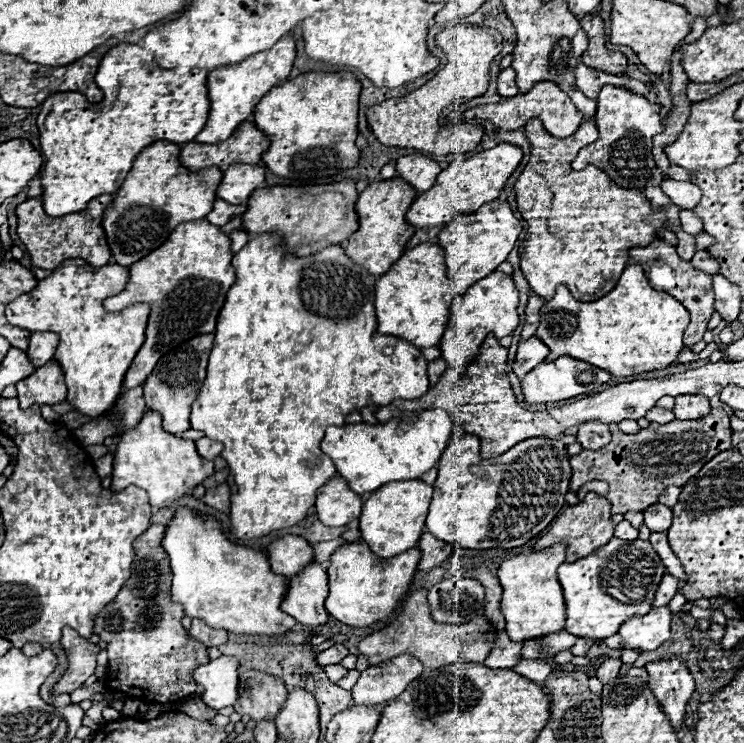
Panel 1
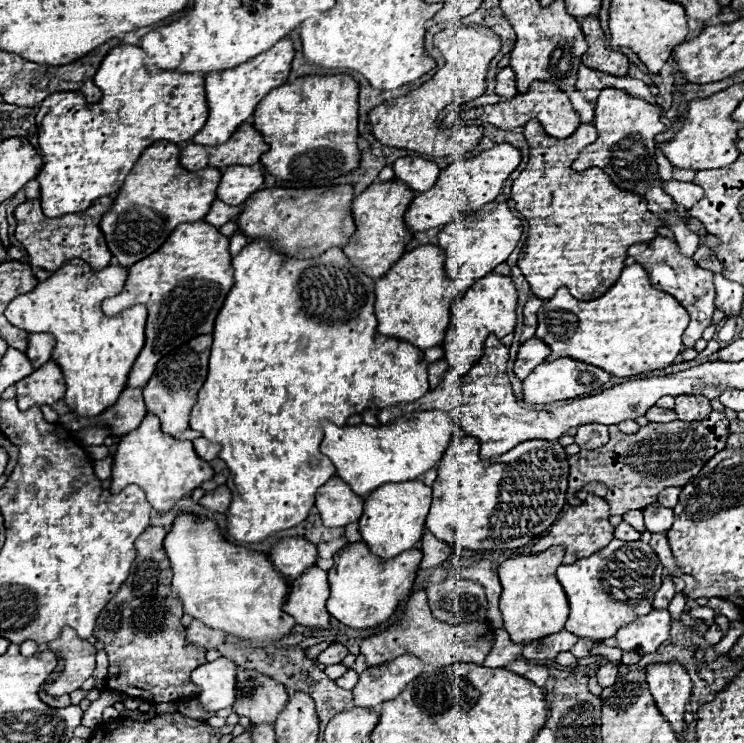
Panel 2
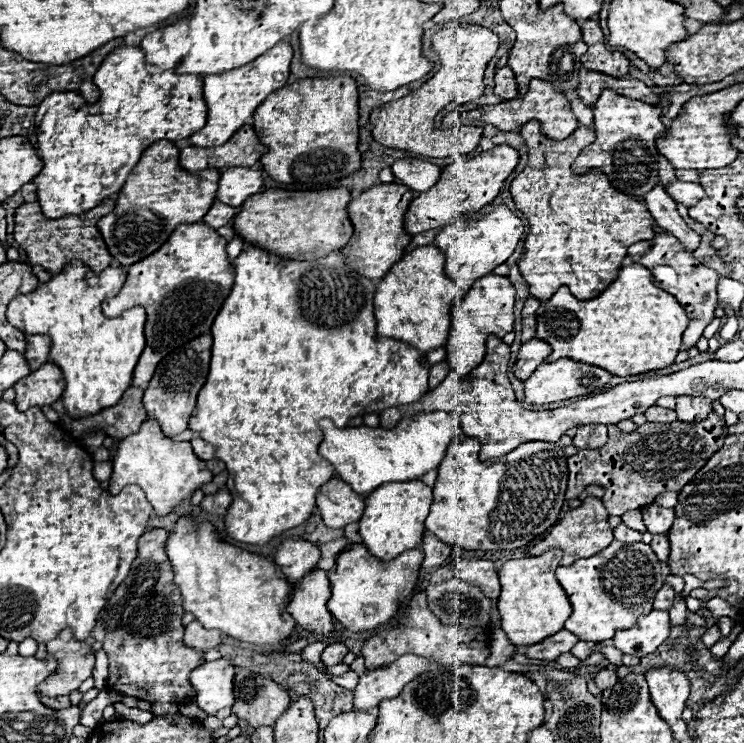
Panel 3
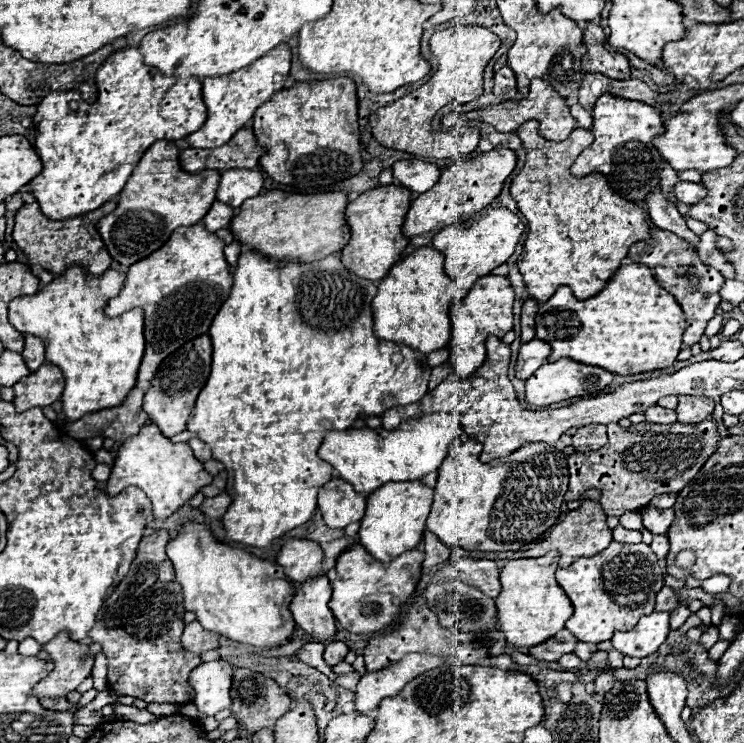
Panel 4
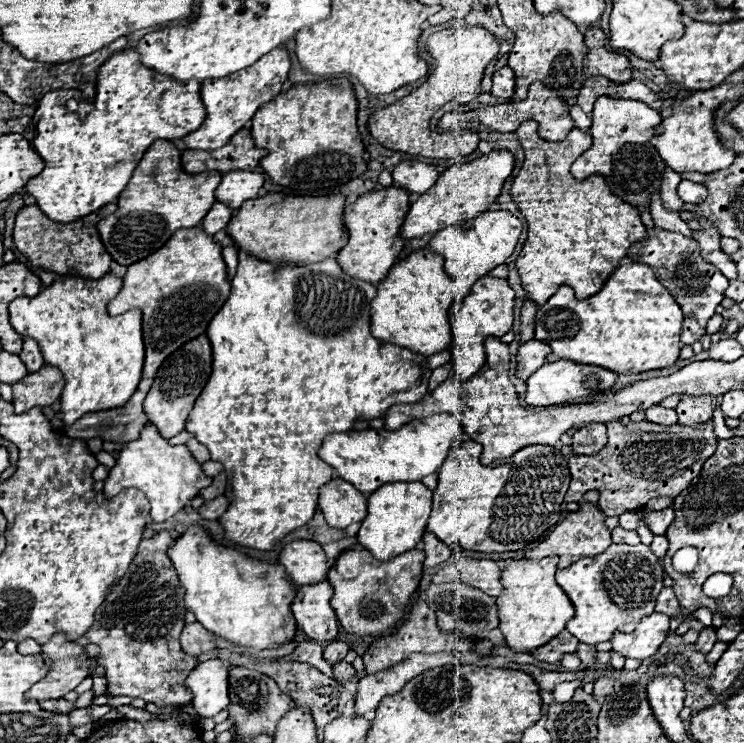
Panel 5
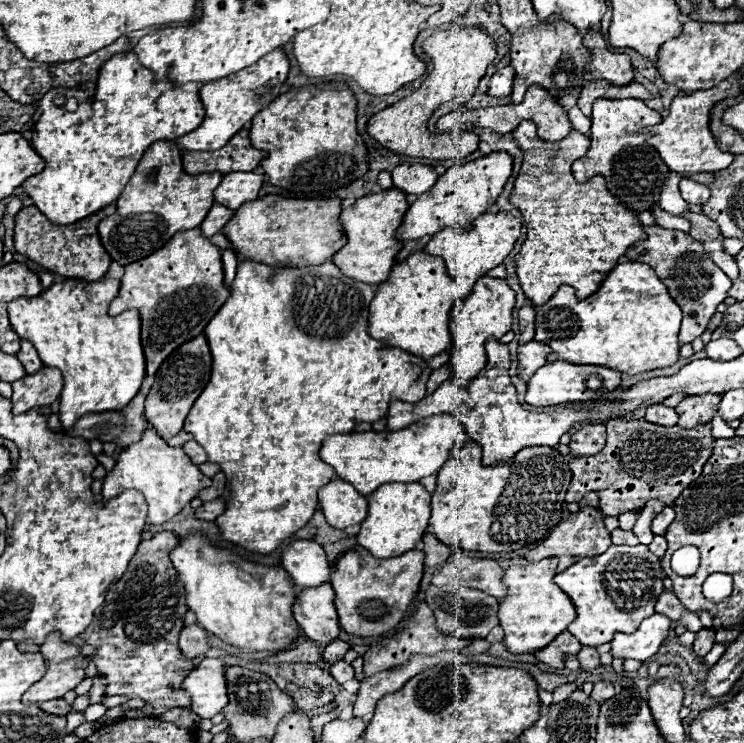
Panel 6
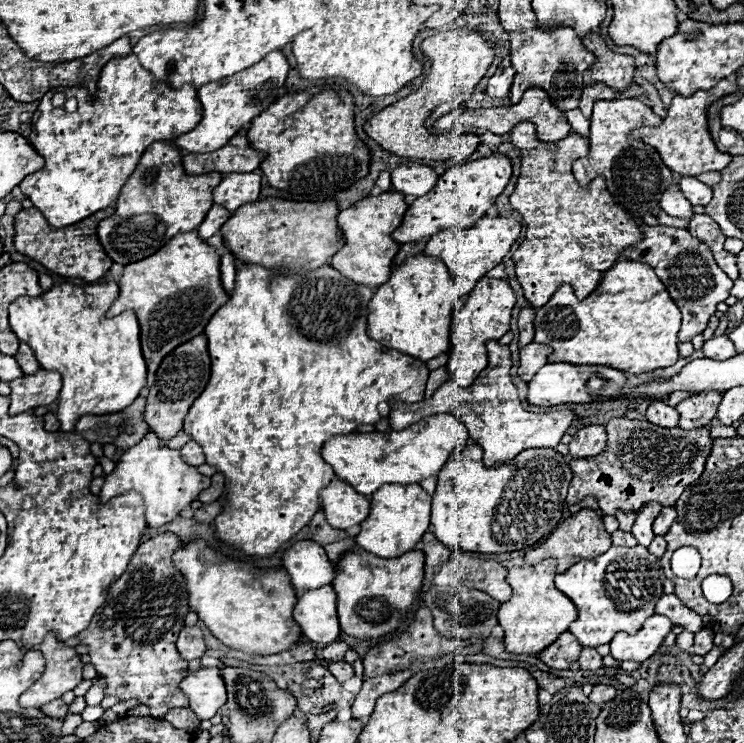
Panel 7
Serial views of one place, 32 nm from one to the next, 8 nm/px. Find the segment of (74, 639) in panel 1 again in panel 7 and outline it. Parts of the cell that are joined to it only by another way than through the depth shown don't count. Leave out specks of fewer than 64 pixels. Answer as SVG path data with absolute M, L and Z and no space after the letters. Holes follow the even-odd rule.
M54 632L44 638L38 650L46 658L46 670L42 678L20 696L20 706L24 708L40 708L50 700L60 698L64 692L74 690L84 680L84 662L80 660L80 654L74 646L66 646L58 640Z

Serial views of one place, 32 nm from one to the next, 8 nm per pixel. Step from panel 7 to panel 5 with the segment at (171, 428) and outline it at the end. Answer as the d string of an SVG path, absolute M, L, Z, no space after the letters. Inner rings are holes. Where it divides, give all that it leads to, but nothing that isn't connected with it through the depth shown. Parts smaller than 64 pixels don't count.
M206 334L186 342L182 348L174 350L162 362L162 366L158 368L158 372L154 376L152 388L146 394L144 412L146 412L148 420L154 426L158 426L158 430L164 438L172 438L184 430L186 418L210 378L210 370L212 370L212 348L210 348L210 340Z

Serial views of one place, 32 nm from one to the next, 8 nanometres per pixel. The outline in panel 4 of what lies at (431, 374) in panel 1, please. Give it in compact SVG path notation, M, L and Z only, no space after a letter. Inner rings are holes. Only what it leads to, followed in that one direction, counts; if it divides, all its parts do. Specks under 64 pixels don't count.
M440 364L436 368L432 368L432 376L430 376L430 390L434 390L444 378L450 376L450 364Z

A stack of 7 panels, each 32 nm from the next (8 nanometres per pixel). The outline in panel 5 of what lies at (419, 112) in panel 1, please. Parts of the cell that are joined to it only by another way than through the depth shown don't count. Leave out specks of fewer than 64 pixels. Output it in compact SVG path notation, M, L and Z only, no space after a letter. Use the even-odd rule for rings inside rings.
M454 24L448 30L434 32L426 48L435 62L428 64L430 72L428 78L418 90L412 94L396 100L394 104L374 112L368 120L370 134L386 148L406 152L406 154L418 154L426 158L458 158L474 152L478 148L478 134L470 130L456 130L456 132L436 133L430 132L430 118L436 110L440 110L444 104L454 99L474 100L480 92L480 82L484 76L484 68L488 62L498 54L498 40L494 34L480 26L464 26Z

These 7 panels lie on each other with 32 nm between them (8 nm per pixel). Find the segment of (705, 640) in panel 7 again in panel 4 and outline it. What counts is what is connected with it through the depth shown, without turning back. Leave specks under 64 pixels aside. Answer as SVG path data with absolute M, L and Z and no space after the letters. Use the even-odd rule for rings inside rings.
M716 626L706 628L706 632L700 636L700 644L702 644L706 650L710 650L718 640L720 640L720 636L718 636L718 628L716 628Z

